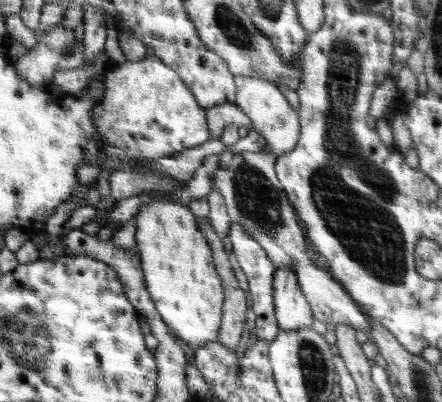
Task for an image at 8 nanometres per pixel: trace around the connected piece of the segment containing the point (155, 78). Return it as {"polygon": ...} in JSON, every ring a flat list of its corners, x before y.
{"polygon":[[149,54,141,61,129,61,117,63,109,57,109,63,105,67,104,79,106,82,106,93,102,103,94,110,95,125,102,135,100,145,102,147,118,147,128,153,128,157,137,160,147,158,161,158,181,153,201,143,209,141,209,128,207,128,207,112,199,106,195,96,189,87,173,71,165,65,161,59]]}

